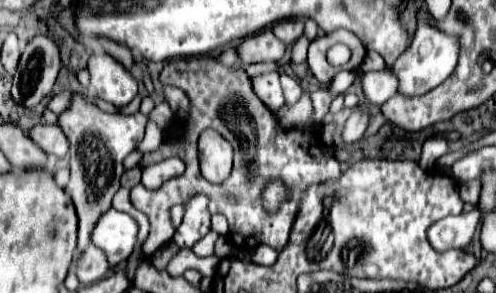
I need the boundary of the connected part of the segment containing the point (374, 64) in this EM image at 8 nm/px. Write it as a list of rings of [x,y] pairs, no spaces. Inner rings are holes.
[[[368,51],[360,66],[363,73],[369,71],[380,71],[383,68],[383,58],[375,51]]]

